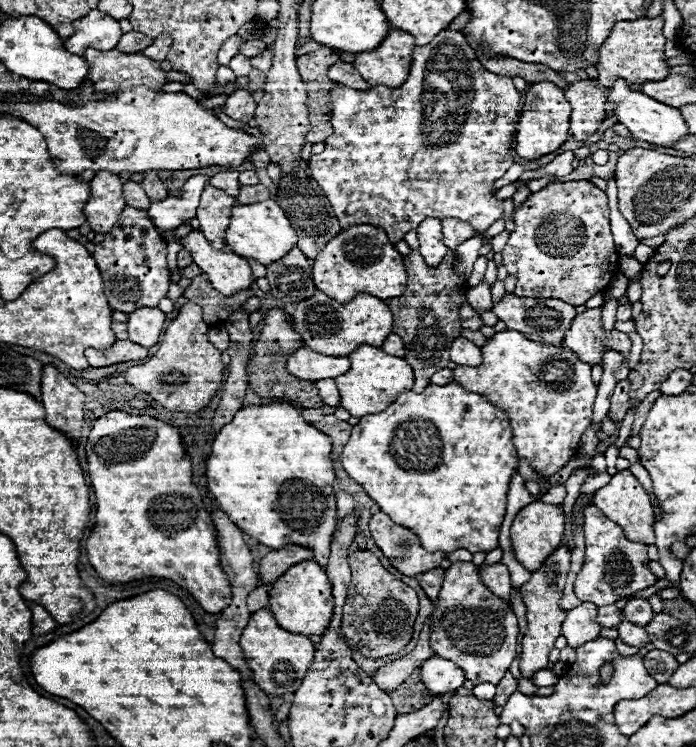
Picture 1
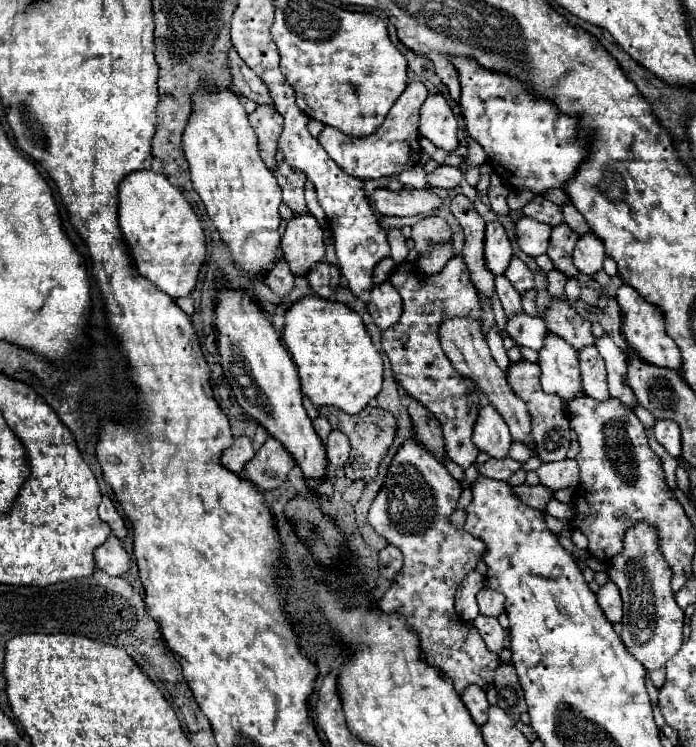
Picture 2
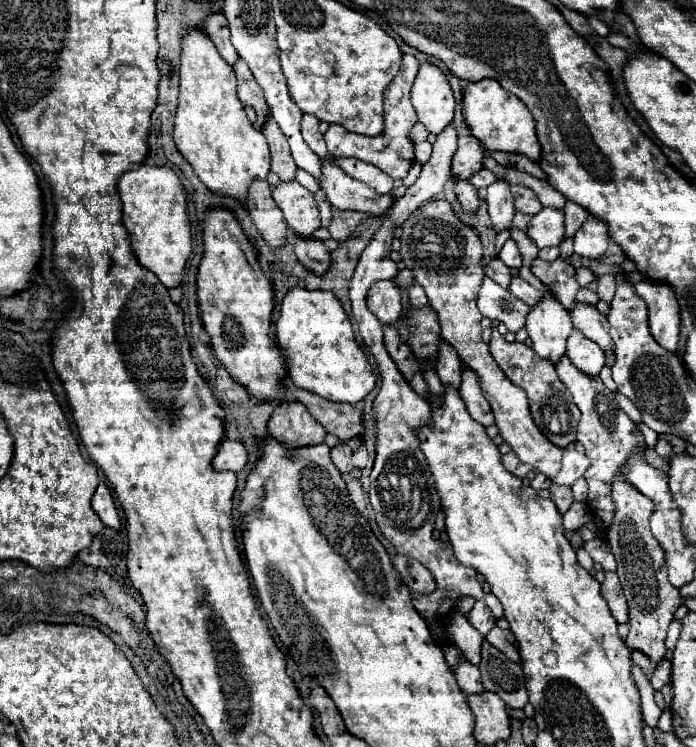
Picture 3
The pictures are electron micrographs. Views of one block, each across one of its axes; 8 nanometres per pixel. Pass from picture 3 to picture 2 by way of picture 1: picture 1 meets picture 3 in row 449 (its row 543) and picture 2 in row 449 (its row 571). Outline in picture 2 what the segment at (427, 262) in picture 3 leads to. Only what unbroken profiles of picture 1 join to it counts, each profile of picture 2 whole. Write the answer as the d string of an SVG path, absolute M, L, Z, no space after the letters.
M454 316L454 318L446 318L440 324L440 344L444 354L448 356L448 360L452 362L454 370L468 378L470 382L474 382L474 386L488 398L488 402L496 408L496 412L504 418L504 422L510 428L512 440L514 442L522 442L526 444L530 450L534 450L534 442L532 442L532 418L528 416L528 408L524 404L524 400L520 400L520 396L516 396L516 392L512 392L512 388L506 382L506 372L498 368L498 364L494 362L490 348L486 344L486 338L482 334L480 322L474 320L472 316Z

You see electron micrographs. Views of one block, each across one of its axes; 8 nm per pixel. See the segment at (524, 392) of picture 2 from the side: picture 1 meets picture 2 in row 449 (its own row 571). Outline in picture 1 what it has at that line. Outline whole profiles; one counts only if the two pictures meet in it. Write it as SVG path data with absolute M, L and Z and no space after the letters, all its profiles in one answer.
M560 544L546 560L544 564L532 572L530 580L520 586L522 600L526 604L526 618L528 618L528 632L522 638L522 660L520 660L520 672L526 678L532 678L536 670L542 670L548 666L548 652L554 648L554 640L560 636L560 626L566 618L566 612L558 608L562 588L566 582L566 574L570 568L570 548L566 544Z

